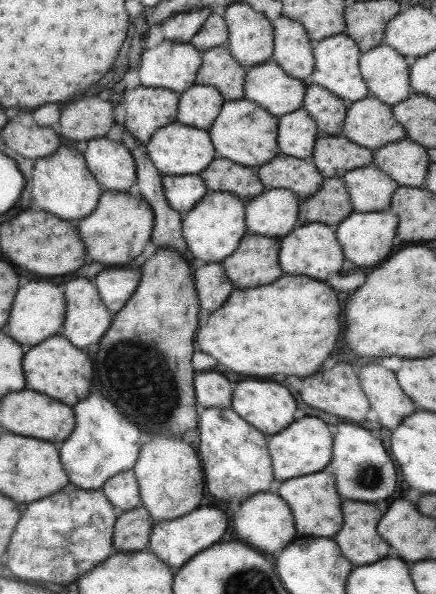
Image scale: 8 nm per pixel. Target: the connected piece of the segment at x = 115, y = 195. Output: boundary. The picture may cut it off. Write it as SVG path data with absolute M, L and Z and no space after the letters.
M103 190L97 201L95 210L77 222L77 232L81 240L85 242L85 254L99 264L105 266L123 266L141 254L145 244L149 242L153 230L153 212L151 207L143 198L136 198L128 192L117 192L115 190Z

